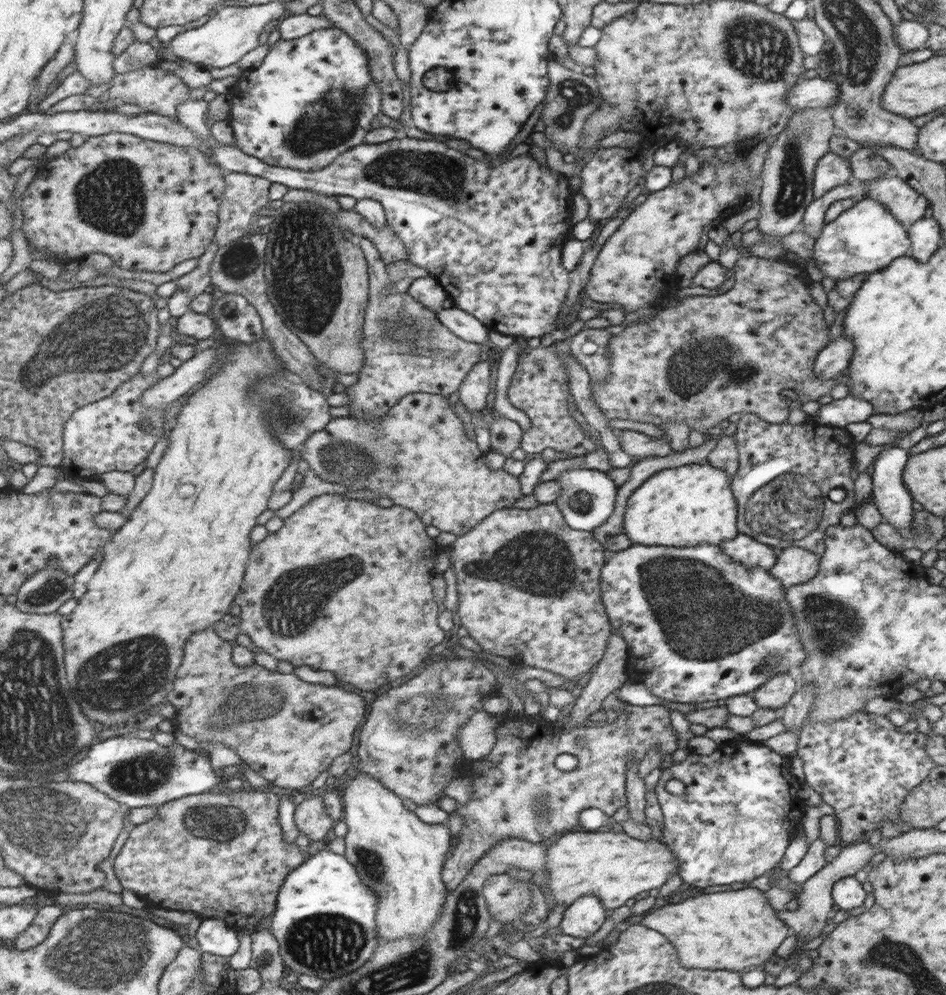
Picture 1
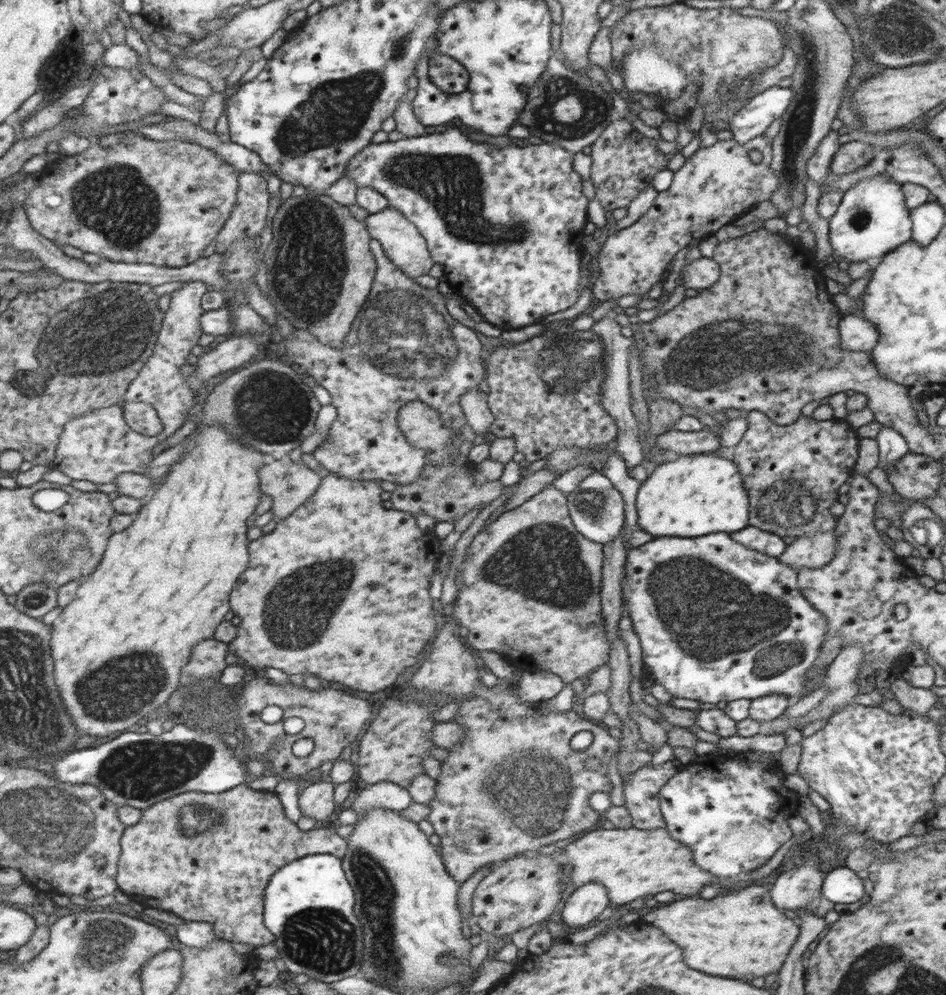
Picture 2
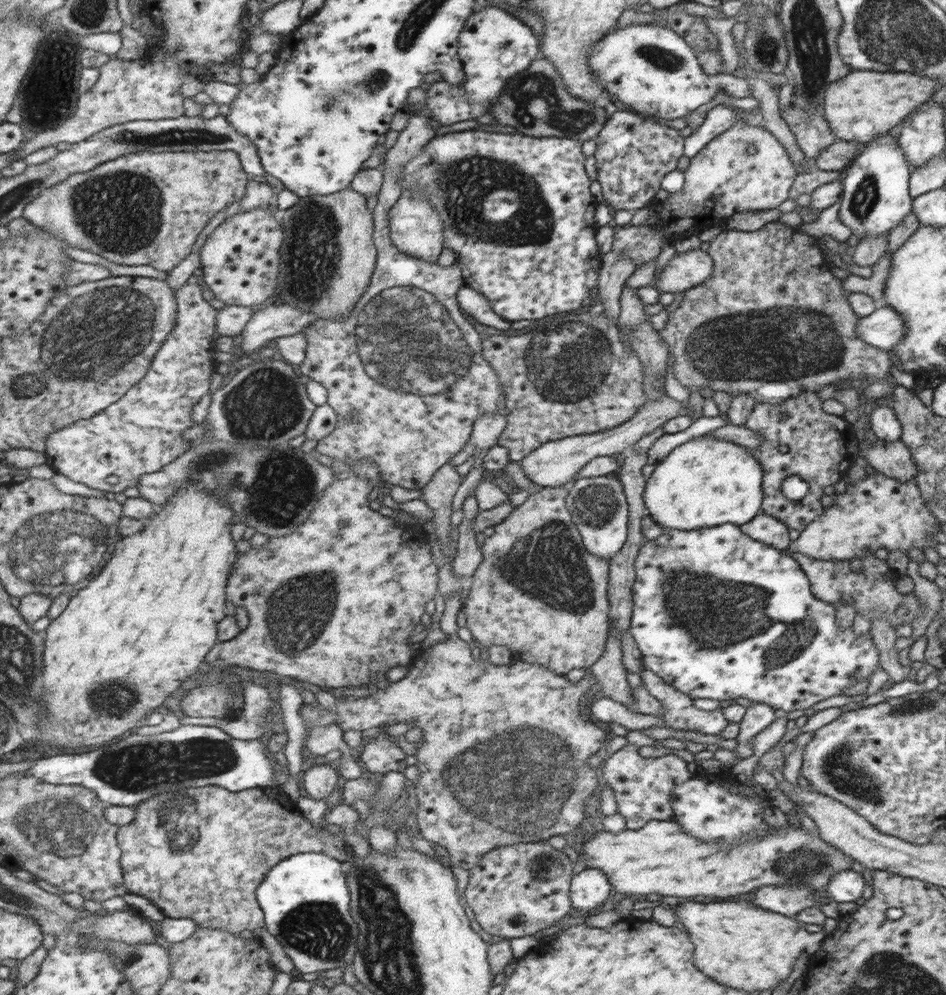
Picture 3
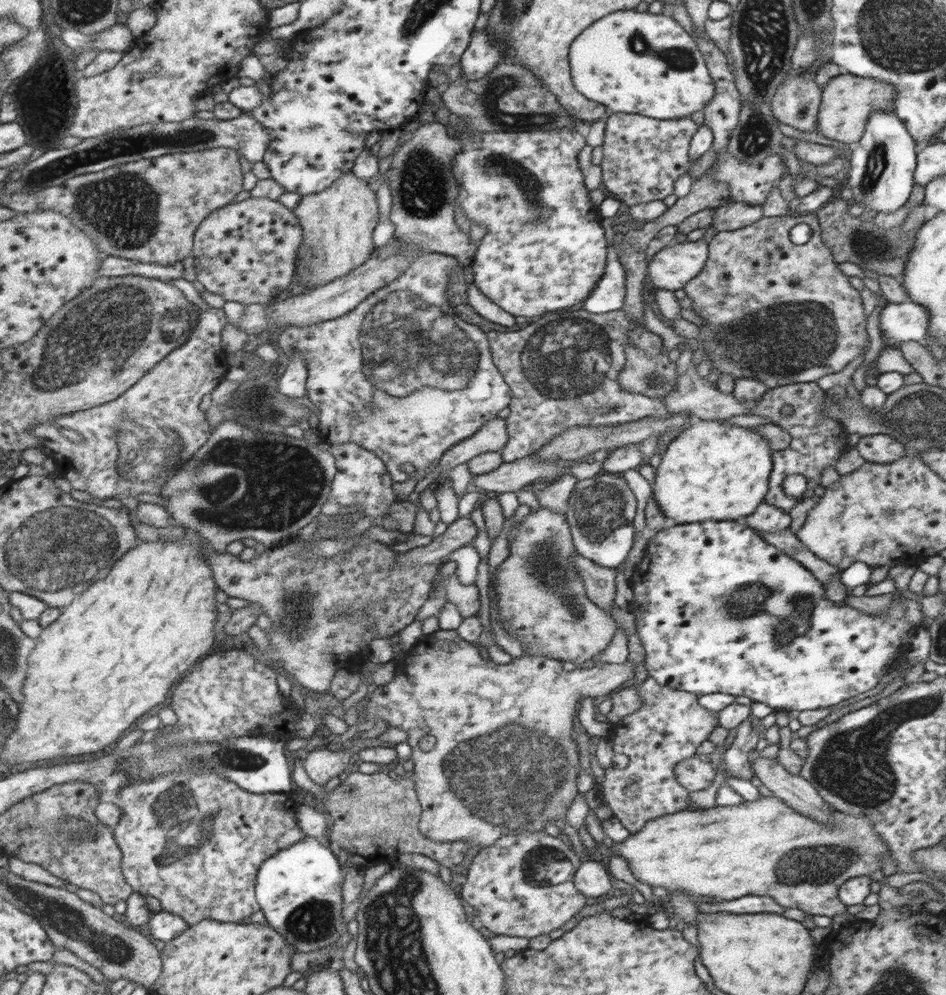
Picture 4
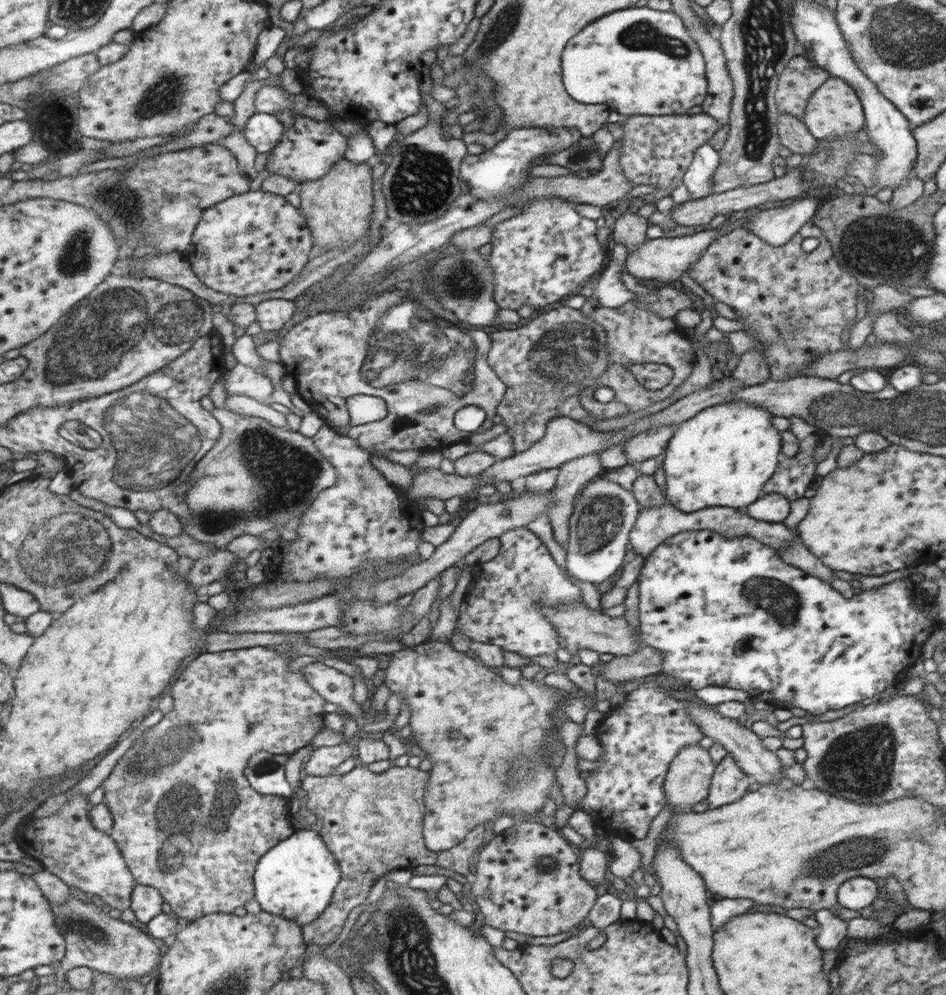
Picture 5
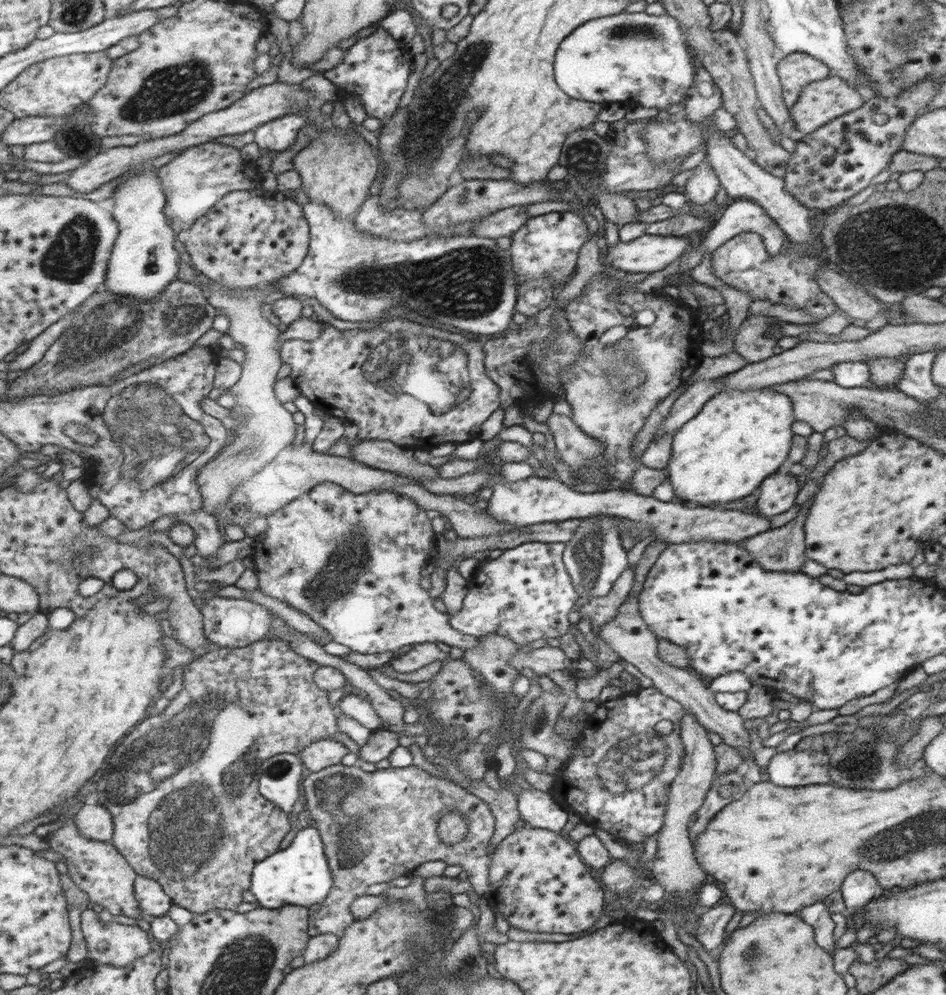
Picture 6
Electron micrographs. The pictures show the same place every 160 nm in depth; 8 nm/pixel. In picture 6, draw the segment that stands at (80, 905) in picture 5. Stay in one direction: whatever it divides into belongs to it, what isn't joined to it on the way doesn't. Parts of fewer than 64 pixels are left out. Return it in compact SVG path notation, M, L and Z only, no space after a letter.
M85 909L81 913L81 929L88 949L87 957L92 959L92 964L109 964L115 967L129 967L138 959L151 955L156 948L156 943L151 936L141 930L138 925L125 925L120 923L103 923L99 914L92 909Z

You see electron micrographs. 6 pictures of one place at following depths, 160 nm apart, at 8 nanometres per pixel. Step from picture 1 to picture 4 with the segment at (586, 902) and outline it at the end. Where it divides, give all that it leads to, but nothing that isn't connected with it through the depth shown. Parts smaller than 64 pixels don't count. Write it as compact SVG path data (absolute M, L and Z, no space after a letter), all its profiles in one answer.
M583 861L583 864L579 865L578 871L575 872L574 884L588 900L609 892L611 888L609 876L603 870L600 862Z

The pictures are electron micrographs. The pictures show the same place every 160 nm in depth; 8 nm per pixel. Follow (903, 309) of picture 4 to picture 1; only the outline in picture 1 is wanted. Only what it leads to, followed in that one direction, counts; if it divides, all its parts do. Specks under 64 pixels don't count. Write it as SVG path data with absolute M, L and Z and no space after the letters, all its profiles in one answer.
M844 334L829 342L815 359L814 376L825 380L839 376L848 367L852 352L851 339Z

